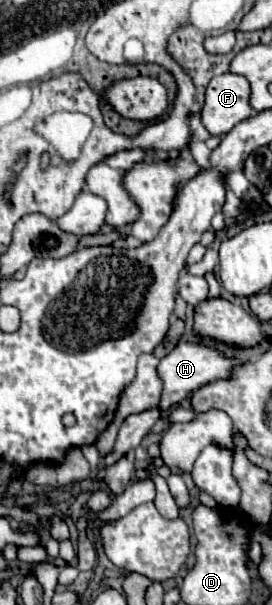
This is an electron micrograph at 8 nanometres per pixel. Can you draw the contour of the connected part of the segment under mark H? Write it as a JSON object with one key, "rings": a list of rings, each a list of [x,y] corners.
{"rings":[[[180,342],[170,354],[166,354],[160,360],[160,364],[156,368],[158,370],[158,376],[162,380],[162,394],[160,394],[160,400],[158,400],[158,408],[162,412],[166,412],[170,406],[178,404],[182,398],[190,396],[194,390],[202,388],[204,384],[210,384],[210,382],[220,380],[220,378],[228,378],[238,364],[240,364],[238,360],[224,358],[216,350],[212,350],[208,346]]]}

